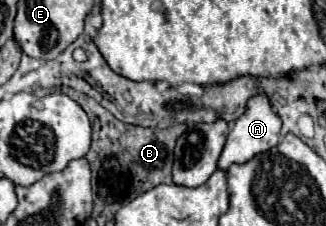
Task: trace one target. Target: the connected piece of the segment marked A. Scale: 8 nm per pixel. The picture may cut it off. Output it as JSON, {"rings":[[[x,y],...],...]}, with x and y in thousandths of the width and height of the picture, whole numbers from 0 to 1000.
{"rings":[[[788,416],[788,425],[770,425],[758,442],[758,469],[752,469],[752,496],[727,522],[715,575],[696,593],[696,637],[684,655],[684,681],[672,699],[672,743],[678,752],[696,752],[702,726],[745,726],[752,708],[770,708],[788,673],[819,673],[825,655],[850,646],[856,619],[862,619],[862,522],[856,504],[837,487],[831,451],[825,451],[825,425],[819,416]]]}

